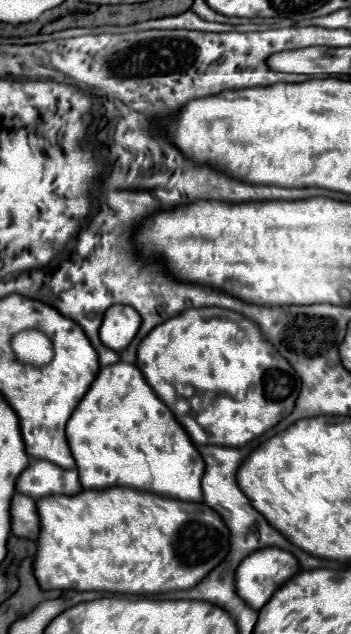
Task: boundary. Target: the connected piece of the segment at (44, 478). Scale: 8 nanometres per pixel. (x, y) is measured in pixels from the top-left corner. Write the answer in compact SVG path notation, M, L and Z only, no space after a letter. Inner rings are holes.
M33 459L29 467L19 475L17 493L29 495L33 499L41 499L47 495L75 495L81 491L77 469L59 469L59 465L51 461Z

